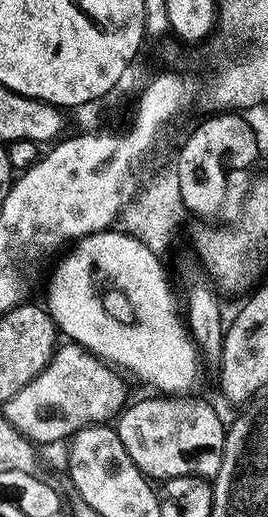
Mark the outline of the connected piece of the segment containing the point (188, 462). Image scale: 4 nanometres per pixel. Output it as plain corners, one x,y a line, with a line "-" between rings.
150,394
147,400
138,400
127,403
126,407
118,413
116,417
116,427
120,442
124,442
124,450
128,450
128,458
132,458
132,462
140,469
142,475
151,481
165,482
172,478
180,478
181,476
201,476
203,478
212,478
220,470
220,462
222,461
222,451
224,450
224,442
226,441
227,425
222,424
222,420
218,417
218,412
206,400
186,400
190,398
179,398
174,394

